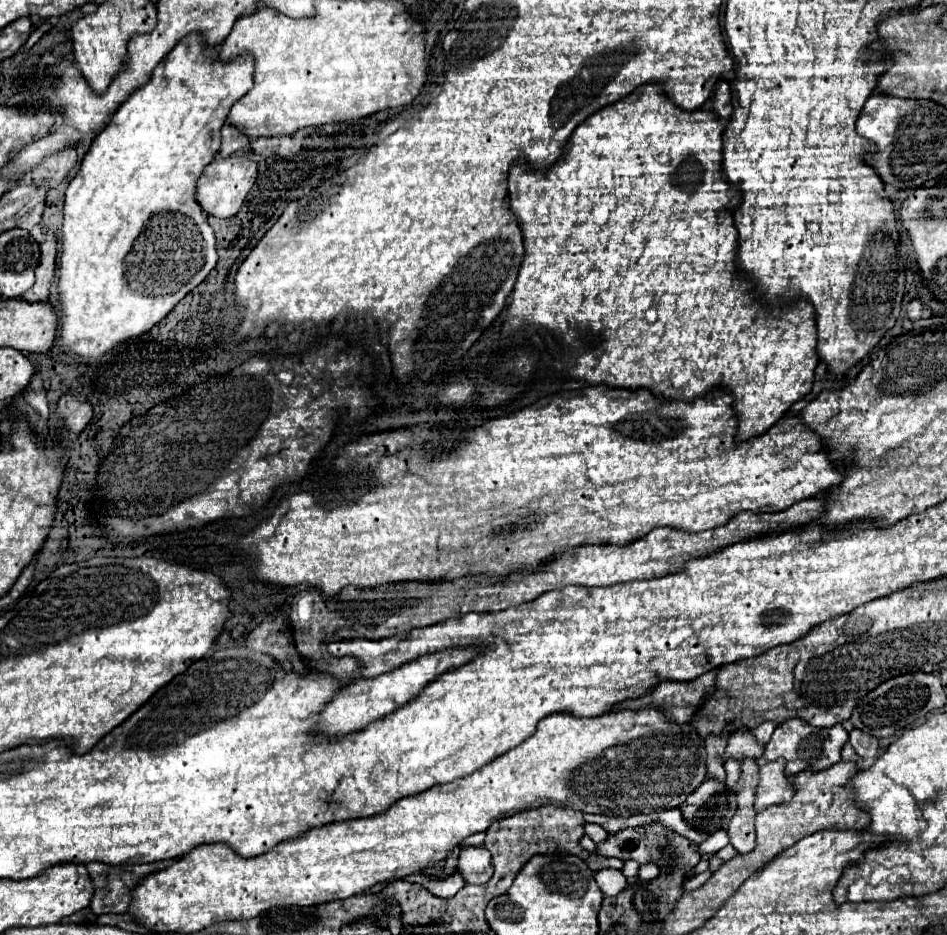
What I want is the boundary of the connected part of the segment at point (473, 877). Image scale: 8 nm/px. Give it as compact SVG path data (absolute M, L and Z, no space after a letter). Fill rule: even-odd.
M468 847L460 853L458 871L466 883L486 883L490 879L490 853L484 847Z

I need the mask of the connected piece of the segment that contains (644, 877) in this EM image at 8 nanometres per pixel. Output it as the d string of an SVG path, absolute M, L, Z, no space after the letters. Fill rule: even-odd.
M654 863L640 865L640 873L638 877L640 881L650 881L656 878L660 873L659 867Z

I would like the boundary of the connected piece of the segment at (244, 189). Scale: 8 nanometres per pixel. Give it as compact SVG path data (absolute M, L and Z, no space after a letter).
M230 155L226 159L216 157L210 165L204 167L202 175L196 181L196 201L208 215L214 215L220 219L232 217L242 207L248 191L256 181L256 175L258 175L256 163L246 157L240 157L240 155Z

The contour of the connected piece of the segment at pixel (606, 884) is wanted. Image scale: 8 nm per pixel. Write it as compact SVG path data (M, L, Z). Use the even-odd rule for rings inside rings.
M602 869L596 873L596 883L602 889L604 895L618 895L626 889L628 881L624 877L622 871L614 871L614 869Z

